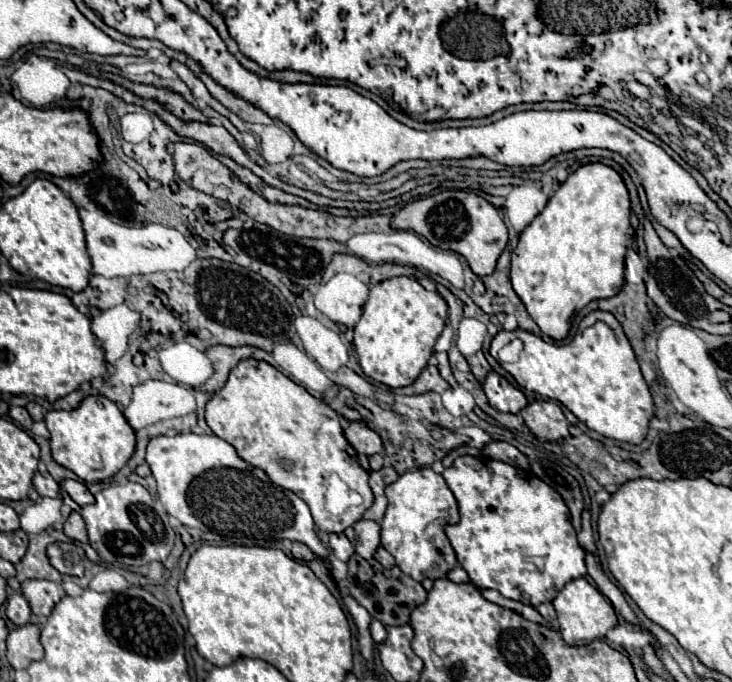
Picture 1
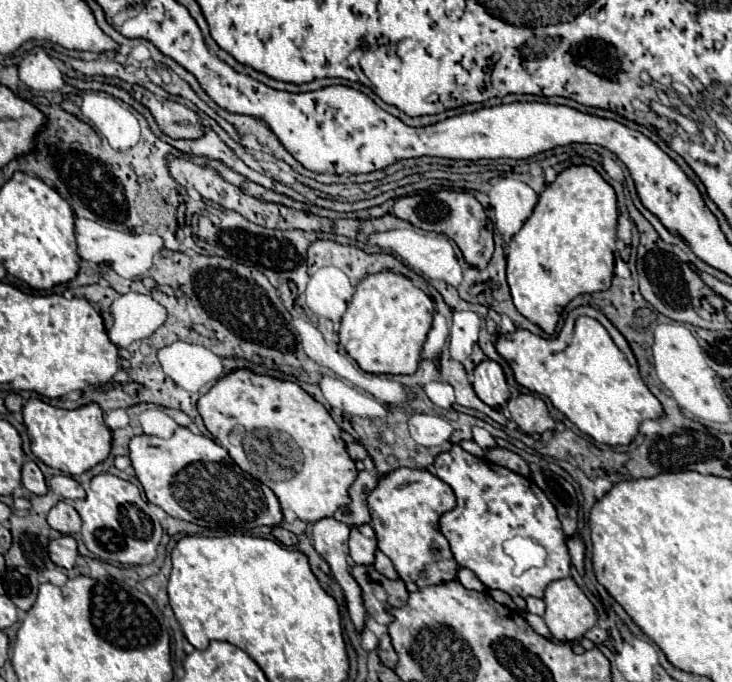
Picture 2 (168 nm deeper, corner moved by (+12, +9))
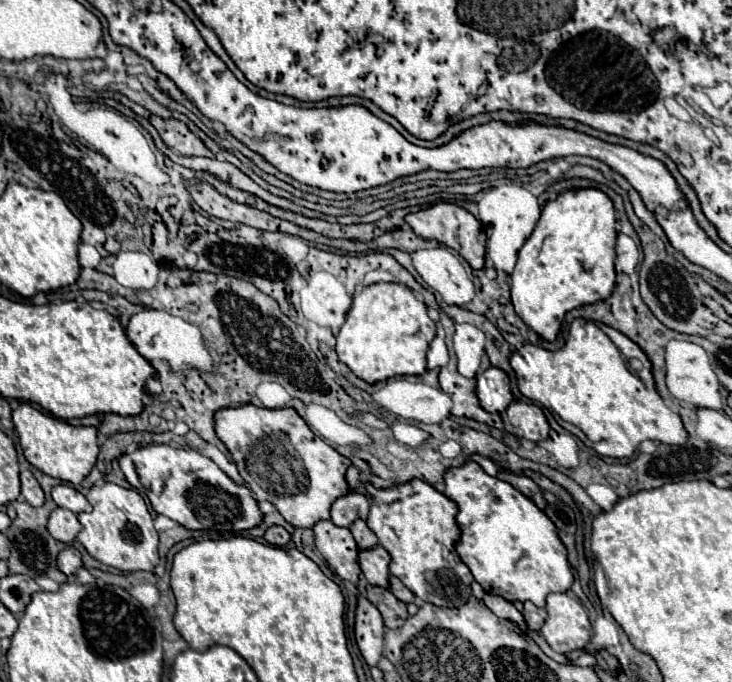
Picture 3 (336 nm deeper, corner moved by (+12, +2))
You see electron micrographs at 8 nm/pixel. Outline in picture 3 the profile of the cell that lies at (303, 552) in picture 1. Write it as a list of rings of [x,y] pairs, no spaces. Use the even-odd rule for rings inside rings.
[[[270,527],[264,535],[264,539],[270,543],[270,545],[276,545],[276,547],[286,547],[290,543],[290,533],[284,529],[284,527]]]

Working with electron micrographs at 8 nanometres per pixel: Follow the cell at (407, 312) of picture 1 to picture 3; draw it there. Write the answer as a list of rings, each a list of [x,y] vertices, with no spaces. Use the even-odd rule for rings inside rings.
[[[374,283],[354,295],[354,303],[346,315],[346,323],[336,335],[336,353],[350,371],[366,383],[378,383],[396,375],[422,375],[426,371],[426,351],[436,335],[436,323],[428,317],[424,301],[416,299],[412,289],[402,283]]]

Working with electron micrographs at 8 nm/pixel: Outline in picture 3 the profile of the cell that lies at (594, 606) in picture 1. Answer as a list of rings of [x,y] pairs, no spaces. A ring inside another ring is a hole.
[[[552,593],[546,599],[546,623],[542,637],[556,653],[582,649],[592,637],[592,625],[582,603],[570,593]]]

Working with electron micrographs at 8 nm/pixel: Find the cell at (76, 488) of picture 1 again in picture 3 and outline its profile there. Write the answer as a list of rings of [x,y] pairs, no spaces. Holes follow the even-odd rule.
[[[60,483],[52,489],[52,499],[56,501],[58,507],[70,509],[72,513],[80,513],[80,511],[90,511],[90,503],[86,501],[86,497],[72,485]]]

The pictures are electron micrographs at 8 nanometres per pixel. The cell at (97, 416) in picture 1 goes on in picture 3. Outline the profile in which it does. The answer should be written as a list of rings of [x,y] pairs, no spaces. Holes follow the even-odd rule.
[[[22,403],[14,413],[12,413],[14,427],[20,437],[20,445],[24,449],[24,457],[42,473],[68,481],[72,485],[80,485],[86,475],[92,471],[96,457],[98,457],[98,431],[96,427],[74,427],[68,425],[62,419],[56,419],[44,411],[38,411],[30,403]]]

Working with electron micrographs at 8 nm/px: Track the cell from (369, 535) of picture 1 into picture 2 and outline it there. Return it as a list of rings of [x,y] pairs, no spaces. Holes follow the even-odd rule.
[[[368,524],[350,528],[350,558],[354,564],[374,564],[376,548],[378,540]]]

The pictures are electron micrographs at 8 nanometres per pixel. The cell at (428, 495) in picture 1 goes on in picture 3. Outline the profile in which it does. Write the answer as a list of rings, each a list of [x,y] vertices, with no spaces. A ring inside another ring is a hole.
[[[412,479],[400,485],[394,485],[390,489],[372,489],[368,487],[368,493],[372,495],[372,505],[368,513],[368,527],[376,533],[378,543],[390,553],[390,573],[396,575],[418,599],[430,601],[434,605],[444,605],[444,607],[460,607],[468,601],[472,595],[470,583],[472,583],[472,573],[470,569],[460,561],[456,555],[454,543],[460,537],[460,531],[456,527],[456,513],[458,505],[448,499],[444,493],[434,489],[430,483],[424,483],[420,479]]]

